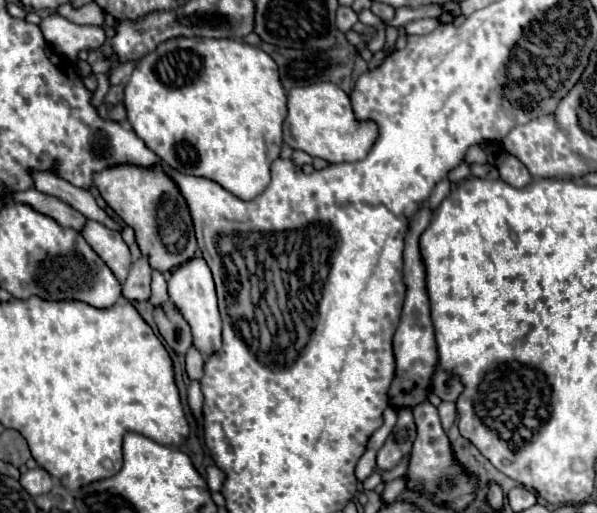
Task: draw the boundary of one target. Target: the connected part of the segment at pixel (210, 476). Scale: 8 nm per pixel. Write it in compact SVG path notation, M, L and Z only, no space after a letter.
M208 466L206 468L206 482L208 482L210 492L218 492L224 482L224 472L218 466Z

